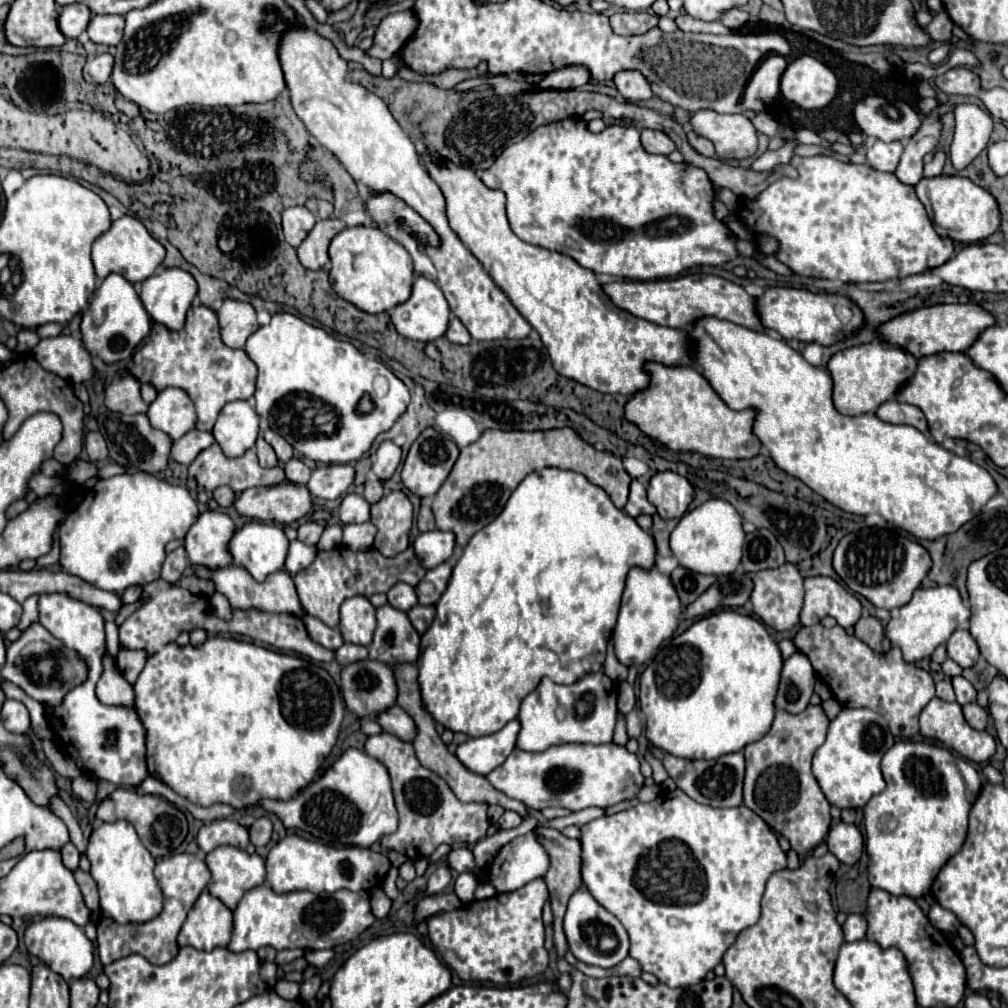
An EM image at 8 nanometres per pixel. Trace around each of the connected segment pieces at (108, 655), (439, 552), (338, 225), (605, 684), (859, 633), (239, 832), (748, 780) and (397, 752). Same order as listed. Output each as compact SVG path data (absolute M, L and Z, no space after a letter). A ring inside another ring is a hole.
M113 621L105 623L105 635L107 635L107 651L103 657L103 675L97 681L97 697L105 705L123 705L131 709L135 705L135 691L117 667L119 639L117 639L117 625Z
M427 531L421 533L415 541L413 547L417 555L423 559L425 569L437 567L441 561L447 561L453 555L455 549L455 533L451 531Z
M325 219L325 221L317 221L315 227L311 229L311 233L307 235L307 239L297 247L297 255L303 267L307 269L323 269L329 263L329 243L331 239L343 231L347 225L341 219Z
M603 671L585 675L573 685L559 685L545 677L539 687L523 699L517 719L521 723L517 749L529 753L539 753L541 749L549 749L549 745L565 743L603 745L613 739L613 727L617 721L617 687L607 675L603 675Z
M861 617L855 625L855 637L867 643L875 653L885 655L891 649L891 643L883 633L883 625L875 617Z
M219 819L205 823L197 833L197 845L203 853L213 851L219 845L233 845L245 849L249 845L249 833L243 825L231 819Z
M809 705L799 715L777 711L771 731L763 739L749 743L743 749L747 761L743 803L773 825L785 839L789 839L797 855L807 855L813 851L823 841L831 825L829 801L811 773L811 757L817 747L823 745L827 727L829 719L821 705Z
M381 733L367 739L365 751L369 757L381 761L387 767L391 775L391 783L393 783L397 813L399 813L397 831L381 839L383 849L393 849L393 851L409 855L411 859L419 859L419 857L429 857L441 843L471 845L485 837L485 831L489 827L487 805L461 803L449 791L449 785L441 777L437 777L437 773L433 773L431 769L425 769L417 761L415 749L411 743L405 743L391 733ZM465 819L467 819L467 825L465 825Z

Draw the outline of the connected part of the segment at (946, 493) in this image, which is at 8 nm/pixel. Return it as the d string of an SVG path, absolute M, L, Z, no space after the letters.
M713 317L697 321L689 329L689 335L695 341L695 363L701 367L703 377L711 383L719 397L731 409L755 407L759 411L753 433L761 439L775 465L801 479L815 493L847 513L859 516L871 514L871 520L872 514L877 513L877 524L869 524L869 527L880 529L879 519L883 517L891 525L911 533L917 539L935 541L945 533L955 533L961 529L965 521L977 517L983 505L997 495L997 483L989 471L967 457L953 455L915 427L885 423L875 413L857 417L841 415L833 405L833 379L829 371L825 367L813 367L807 363L803 355L793 351L787 343L767 333Z

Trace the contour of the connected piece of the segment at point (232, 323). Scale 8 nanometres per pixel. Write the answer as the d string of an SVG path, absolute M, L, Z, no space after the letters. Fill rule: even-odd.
M225 299L217 309L217 317L223 343L233 349L243 349L247 337L259 329L255 309L249 303Z

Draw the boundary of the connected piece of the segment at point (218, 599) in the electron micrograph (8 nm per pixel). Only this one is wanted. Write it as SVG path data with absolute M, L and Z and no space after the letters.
M215 592L213 596L210 598L210 604L215 614L221 618L228 621L232 617L231 606L227 600L227 598L219 593Z

